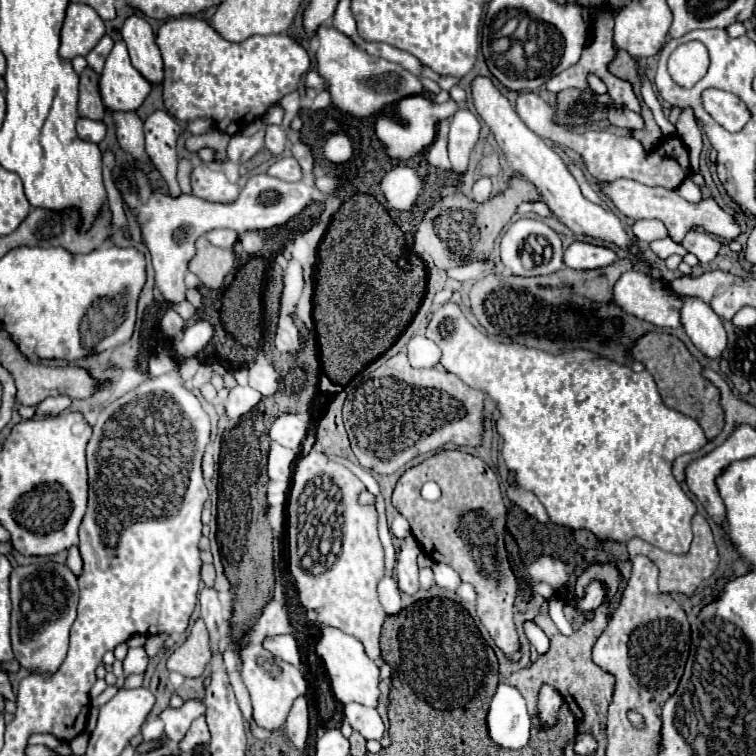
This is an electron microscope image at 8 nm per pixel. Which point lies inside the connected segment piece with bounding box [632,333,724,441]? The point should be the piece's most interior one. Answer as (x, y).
(678, 376)

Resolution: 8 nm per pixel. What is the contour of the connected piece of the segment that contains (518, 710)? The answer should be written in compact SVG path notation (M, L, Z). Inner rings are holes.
M500 685L500 689L494 693L490 701L490 711L488 711L488 733L492 741L506 749L522 749L530 739L530 729L532 729L532 717L528 715L526 701L520 695L520 691L508 685Z

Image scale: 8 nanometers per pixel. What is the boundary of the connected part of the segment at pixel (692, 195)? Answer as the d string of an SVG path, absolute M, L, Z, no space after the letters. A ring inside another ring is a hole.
M686 179L680 187L678 187L678 195L680 197L684 197L686 201L690 201L690 203L700 203L704 197L702 197L702 191L700 191L700 187L692 181L692 179Z

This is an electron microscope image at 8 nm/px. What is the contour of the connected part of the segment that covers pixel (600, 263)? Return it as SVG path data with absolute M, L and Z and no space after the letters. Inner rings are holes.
M574 241L564 251L564 265L570 269L578 269L578 271L608 267L614 261L616 261L616 253L612 249L596 247L596 245L584 243L584 241Z

